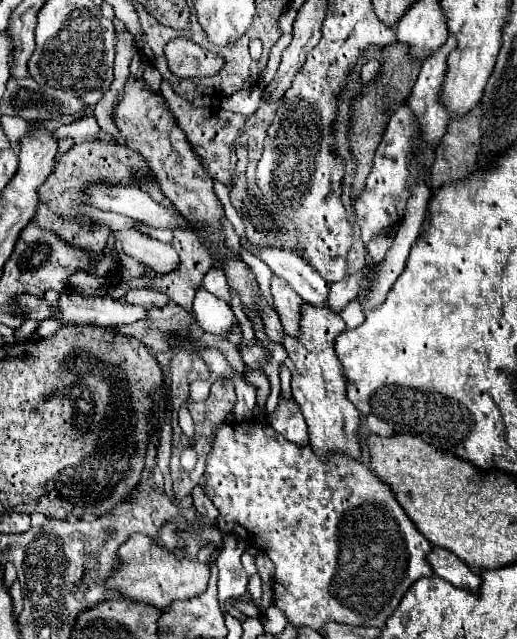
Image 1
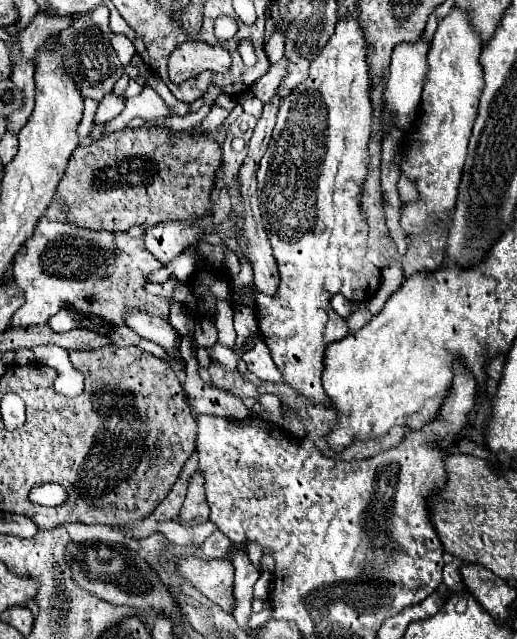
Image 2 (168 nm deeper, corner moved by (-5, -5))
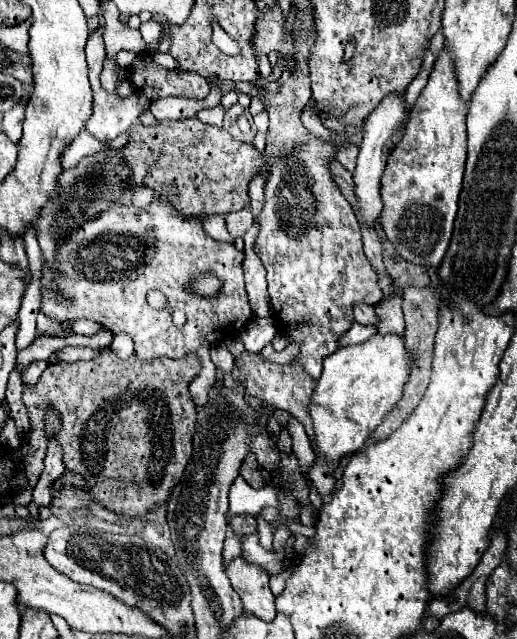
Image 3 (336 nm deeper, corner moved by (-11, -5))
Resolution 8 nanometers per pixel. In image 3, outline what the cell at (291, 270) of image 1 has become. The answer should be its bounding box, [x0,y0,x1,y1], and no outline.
[354,304,376,326]

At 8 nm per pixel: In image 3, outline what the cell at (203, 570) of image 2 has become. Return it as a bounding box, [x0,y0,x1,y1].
[226,558,276,622]

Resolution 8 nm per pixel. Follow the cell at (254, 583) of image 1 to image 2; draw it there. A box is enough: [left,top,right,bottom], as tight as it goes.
[246,542,263,572]

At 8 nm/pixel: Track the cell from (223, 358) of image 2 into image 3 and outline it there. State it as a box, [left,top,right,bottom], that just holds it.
[240,318,276,352]

